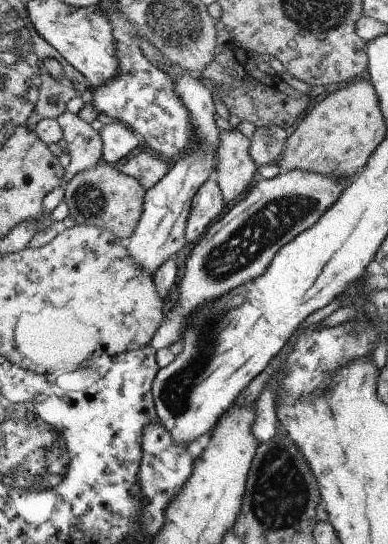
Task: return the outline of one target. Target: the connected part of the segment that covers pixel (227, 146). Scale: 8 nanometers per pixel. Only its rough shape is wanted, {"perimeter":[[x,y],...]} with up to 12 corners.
{"perimeter":[[220,130],[215,179],[226,207],[247,188],[250,140]]}

